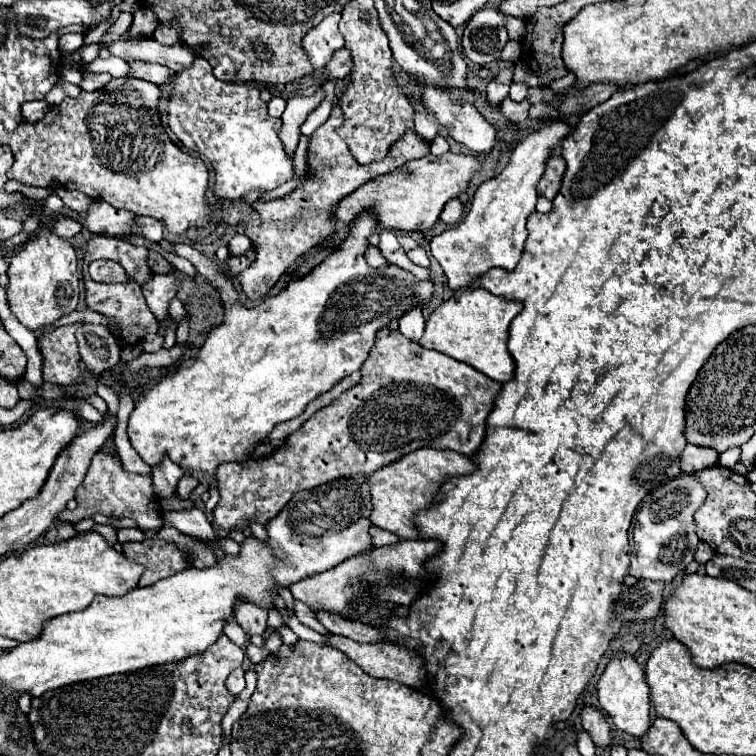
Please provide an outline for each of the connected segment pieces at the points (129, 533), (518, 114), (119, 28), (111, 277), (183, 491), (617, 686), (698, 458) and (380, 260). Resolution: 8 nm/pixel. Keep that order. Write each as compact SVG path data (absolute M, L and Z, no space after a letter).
M118 529L118 541L126 543L126 541L144 541L147 537L140 529Z
M506 97L502 103L500 103L500 111L514 123L524 123L528 119L528 99L522 99L522 101L512 101L510 97Z
M120 13L118 19L116 19L116 23L110 27L108 35L104 37L104 41L106 43L108 41L118 41L120 35L124 35L130 29L130 25L132 25L132 13Z
M94 261L90 265L90 277L94 281L106 281L106 283L114 283L114 281L126 281L128 277L124 275L124 269L120 263L114 261Z
M186 473L184 477L180 479L177 486L177 493L181 499L188 499L190 493L198 485L198 481L194 478L194 475Z
M620 655L608 663L598 681L598 701L620 731L642 739L642 735L650 729L650 689L642 669L632 657Z
M686 445L678 459L680 459L680 469L684 473L694 473L694 471L700 471L706 467L714 467L718 463L718 453L714 449Z
M368 245L366 253L364 253L364 259L366 259L366 263L370 267L382 267L382 265L386 265L386 259L382 257L380 249L378 247L372 247L372 245Z

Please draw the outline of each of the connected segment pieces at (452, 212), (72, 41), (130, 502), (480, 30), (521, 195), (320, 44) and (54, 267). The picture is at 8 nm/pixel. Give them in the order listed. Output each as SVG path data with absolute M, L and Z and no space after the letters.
M450 199L450 201L444 205L440 219L442 219L444 223L448 223L448 225L454 225L454 223L460 219L460 215L462 215L462 203L460 203L460 199Z
M68 33L68 35L60 37L60 51L72 53L72 51L80 49L80 45L82 45L82 35L80 33Z
M98 451L92 457L92 465L88 471L90 471L90 479L84 479L76 491L78 507L74 511L60 513L62 521L78 523L84 517L92 517L94 513L102 513L102 515L116 515L116 517L132 517L138 521L138 527L142 531L162 527L164 521L162 521L158 497L152 489L152 475L130 473L122 467L120 459L116 455L102 453L102 451Z
M482 9L472 15L462 33L462 53L476 65L486 65L500 59L502 47L508 41L504 15L498 9Z
M572 117L570 123L552 121L544 125L540 131L526 135L512 151L508 165L494 179L484 181L472 199L470 213L458 227L446 229L430 241L432 257L442 265L444 275L448 279L448 287L452 291L460 291L470 287L478 277L488 273L494 267L502 267L512 271L522 255L526 241L526 217L534 213L534 205L538 199L536 185L544 173L546 161L552 153L552 147L558 145L578 123L580 117Z
M330 13L322 23L304 35L304 47L310 55L310 61L314 63L314 69L322 69L330 57L344 47L344 37L338 31L338 21L340 13Z
M44 227L36 241L30 241L10 259L10 267L6 271L6 295L12 315L30 331L42 331L56 319L72 313L80 295L76 265L78 261L74 247Z

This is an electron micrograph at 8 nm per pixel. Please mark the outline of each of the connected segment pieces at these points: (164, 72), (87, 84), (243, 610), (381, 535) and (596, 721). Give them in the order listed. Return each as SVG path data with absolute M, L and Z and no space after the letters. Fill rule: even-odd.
M130 61L128 65L130 65L130 73L128 73L130 77L144 79L144 81L150 81L156 85L164 85L172 77L172 71L162 65L154 65L154 63L146 63L146 61Z
M82 73L82 83L80 89L82 91L96 91L102 89L112 77L108 73Z
M238 603L234 609L238 625L248 633L248 635L262 635L266 629L266 617L268 613L262 611L260 607L254 607L250 603Z
M372 527L372 537L374 537L374 547L380 547L380 545L392 545L398 541L398 535L386 531L386 529L380 529L380 527Z
M584 705L580 717L582 717L584 729L592 735L594 745L598 749L606 749L612 743L612 739L610 739L610 725L608 725L606 717L602 715L602 711L592 705Z

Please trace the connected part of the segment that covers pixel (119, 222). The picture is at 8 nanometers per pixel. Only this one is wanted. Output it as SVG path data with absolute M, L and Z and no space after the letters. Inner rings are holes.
M94 201L84 217L78 219L78 223L88 229L90 233L106 233L124 237L134 227L134 213L126 209L114 209L110 203Z

